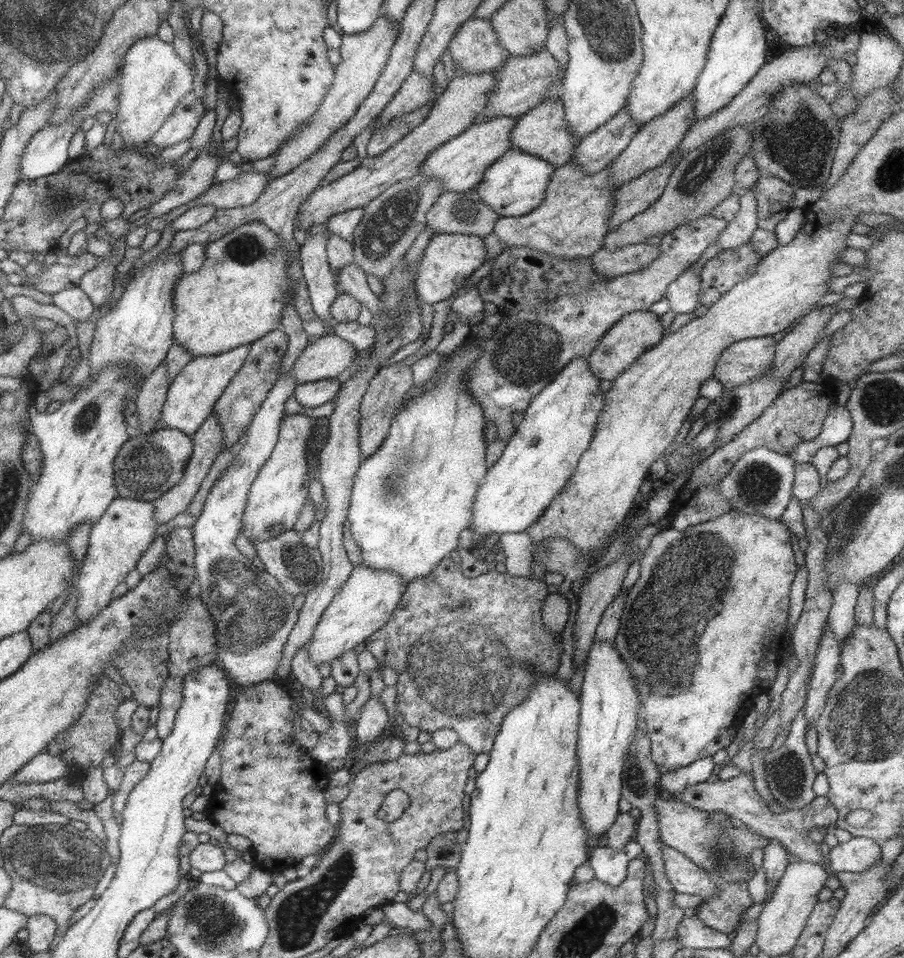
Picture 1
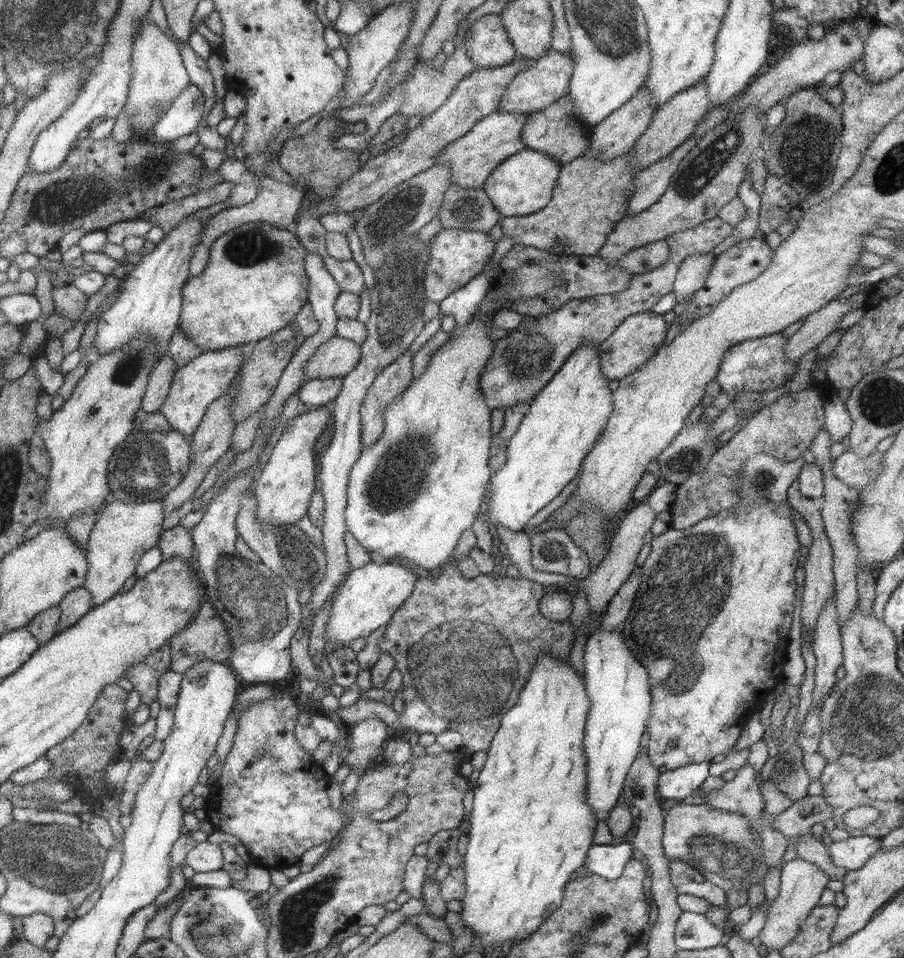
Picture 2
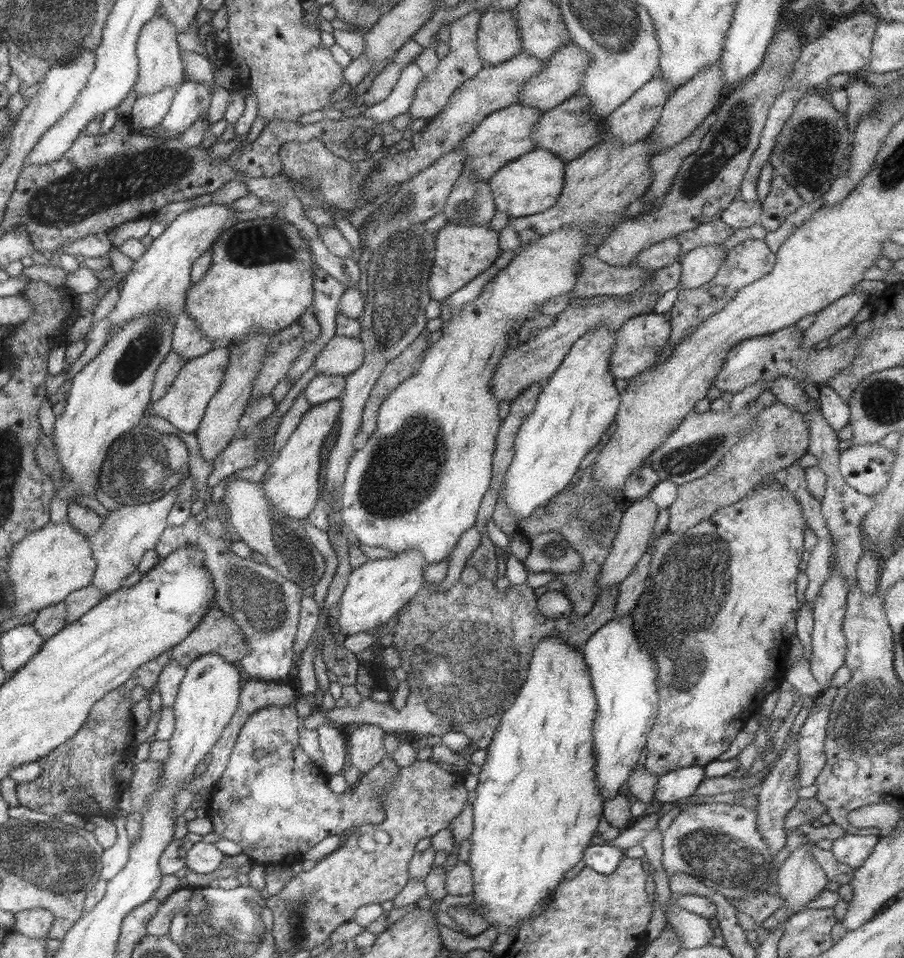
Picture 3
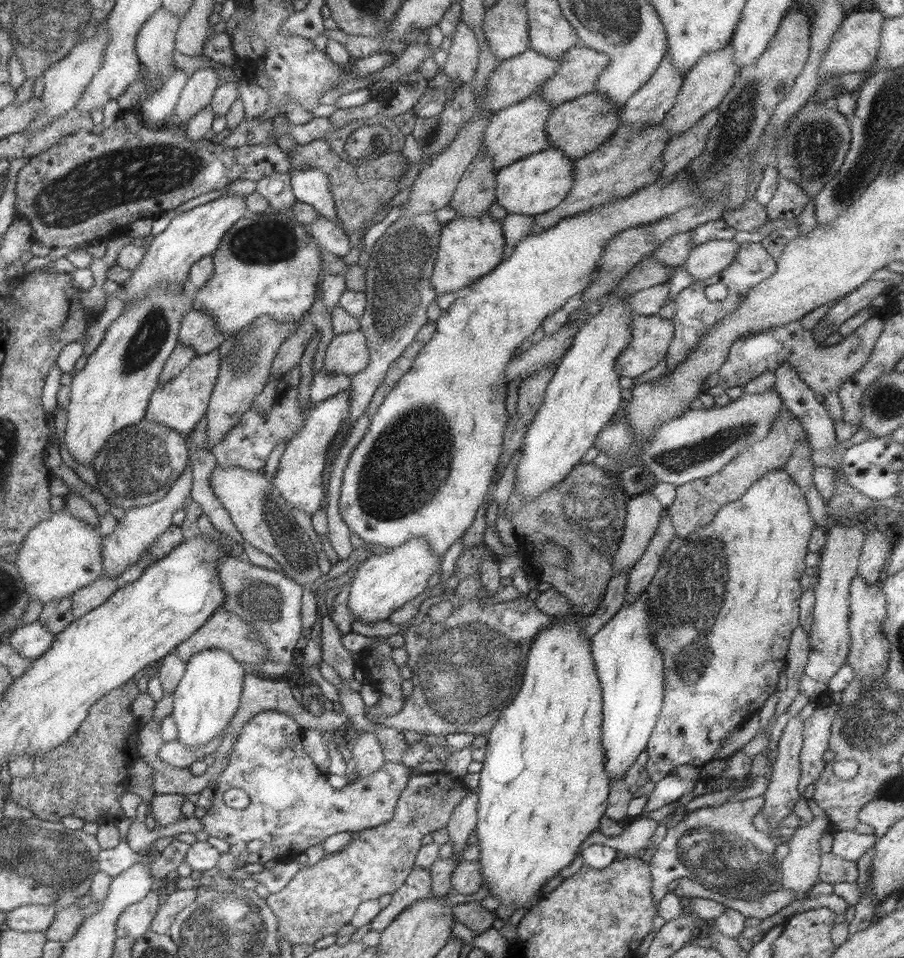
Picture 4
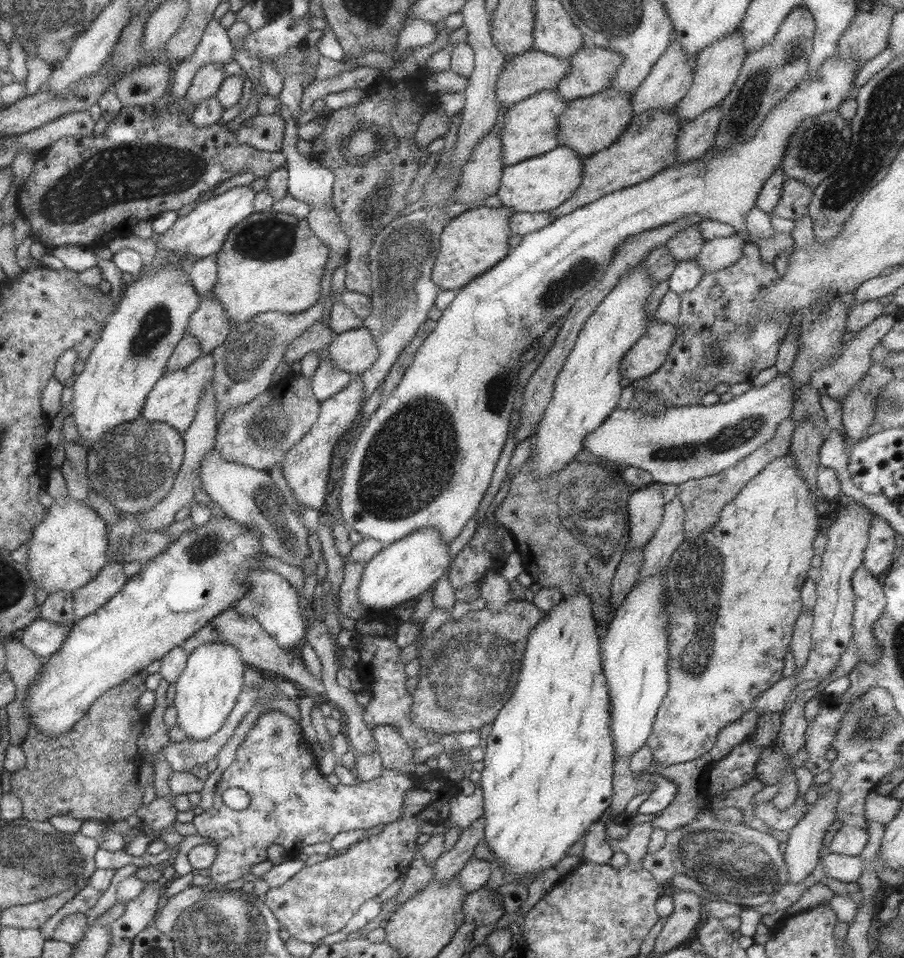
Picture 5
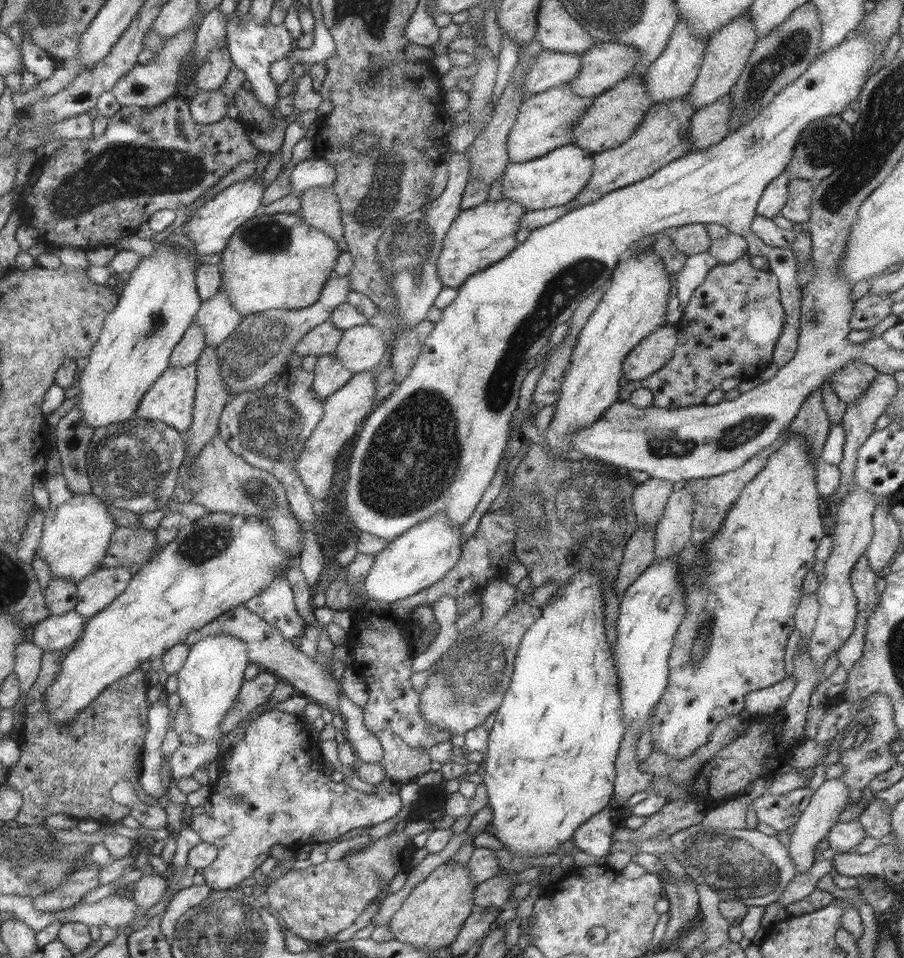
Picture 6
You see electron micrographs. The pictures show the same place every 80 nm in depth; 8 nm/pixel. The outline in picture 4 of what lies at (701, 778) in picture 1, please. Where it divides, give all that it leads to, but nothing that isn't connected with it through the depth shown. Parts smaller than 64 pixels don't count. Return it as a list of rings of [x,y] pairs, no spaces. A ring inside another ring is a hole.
[[[671,774],[662,777],[648,794],[649,798],[647,798],[644,807],[645,814],[679,800],[681,796],[693,790],[694,786],[695,781],[683,780]]]

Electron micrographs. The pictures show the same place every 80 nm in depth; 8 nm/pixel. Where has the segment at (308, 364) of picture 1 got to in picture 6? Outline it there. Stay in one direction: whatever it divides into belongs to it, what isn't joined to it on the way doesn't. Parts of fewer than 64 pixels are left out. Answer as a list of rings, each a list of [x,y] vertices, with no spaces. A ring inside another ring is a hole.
[[[353,326],[341,334],[333,355],[352,373],[371,371],[384,358],[385,342],[373,326]]]

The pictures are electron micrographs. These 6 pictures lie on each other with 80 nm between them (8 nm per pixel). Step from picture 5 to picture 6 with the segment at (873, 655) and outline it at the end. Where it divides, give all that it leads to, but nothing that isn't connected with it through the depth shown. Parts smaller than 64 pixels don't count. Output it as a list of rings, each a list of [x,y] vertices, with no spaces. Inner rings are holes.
[[[865,553],[860,554],[857,560],[853,563],[851,572],[849,573],[849,580],[855,598],[857,599],[857,610],[867,610],[869,613],[874,609],[874,606],[879,602],[879,594],[875,593],[874,582],[880,578],[881,575],[874,573],[868,565]]]

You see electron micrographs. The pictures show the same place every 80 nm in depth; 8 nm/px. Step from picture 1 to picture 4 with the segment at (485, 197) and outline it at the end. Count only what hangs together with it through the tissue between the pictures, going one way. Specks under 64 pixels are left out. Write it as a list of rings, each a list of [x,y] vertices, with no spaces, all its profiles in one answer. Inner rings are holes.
[[[548,147],[541,152],[525,156],[496,171],[494,200],[507,213],[520,215],[544,214],[555,208],[571,190],[574,179],[574,161],[563,151]]]

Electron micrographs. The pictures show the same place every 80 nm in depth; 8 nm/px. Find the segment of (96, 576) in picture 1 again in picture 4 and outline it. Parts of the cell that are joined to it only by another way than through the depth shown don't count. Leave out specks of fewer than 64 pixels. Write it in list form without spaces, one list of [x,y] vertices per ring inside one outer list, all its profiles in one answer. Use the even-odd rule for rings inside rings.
[[[188,460],[183,472],[173,484],[170,484],[163,498],[147,506],[125,510],[123,518],[117,520],[111,534],[101,537],[102,574],[100,575],[115,579],[124,568],[141,558],[144,550],[153,544],[153,540],[171,525],[171,514],[185,504],[185,499],[189,497],[189,488],[191,488],[191,463]]]

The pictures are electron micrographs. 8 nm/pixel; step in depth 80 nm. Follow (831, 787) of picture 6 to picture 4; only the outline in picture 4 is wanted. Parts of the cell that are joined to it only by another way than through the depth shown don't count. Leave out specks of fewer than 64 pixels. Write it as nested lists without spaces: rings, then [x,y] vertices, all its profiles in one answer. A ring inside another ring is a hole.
[[[815,816],[811,822],[802,822],[787,832],[788,853],[780,862],[780,888],[794,892],[796,899],[809,895],[811,888],[819,882],[819,838],[823,828],[823,820]]]

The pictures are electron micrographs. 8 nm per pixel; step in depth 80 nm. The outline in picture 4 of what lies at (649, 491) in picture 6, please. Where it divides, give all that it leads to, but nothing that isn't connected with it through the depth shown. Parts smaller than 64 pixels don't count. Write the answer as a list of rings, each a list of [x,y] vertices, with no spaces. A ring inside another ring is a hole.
[[[649,491],[628,497],[623,533],[613,557],[612,576],[619,571],[626,571],[639,560],[657,531],[664,508]]]

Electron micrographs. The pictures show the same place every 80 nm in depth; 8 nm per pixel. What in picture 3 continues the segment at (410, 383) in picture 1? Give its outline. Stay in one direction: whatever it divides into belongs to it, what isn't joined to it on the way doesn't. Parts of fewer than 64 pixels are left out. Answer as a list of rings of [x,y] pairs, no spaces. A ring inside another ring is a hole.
[[[421,332],[417,340],[413,340],[397,357],[384,366],[384,370],[381,371],[373,389],[369,392],[369,399],[363,406],[361,432],[358,432],[359,436],[356,436],[353,442],[355,449],[361,448],[366,443],[366,437],[375,430],[377,411],[381,402],[417,368],[418,356],[426,347],[427,339],[429,339],[429,334]]]

